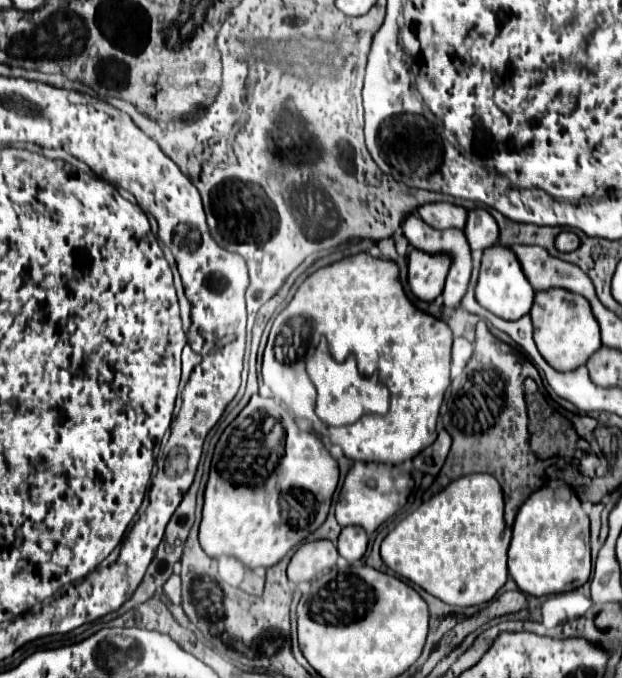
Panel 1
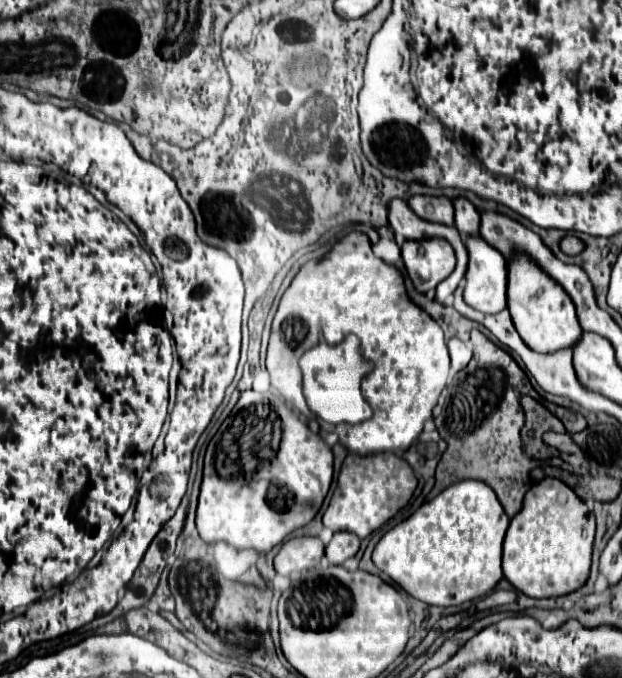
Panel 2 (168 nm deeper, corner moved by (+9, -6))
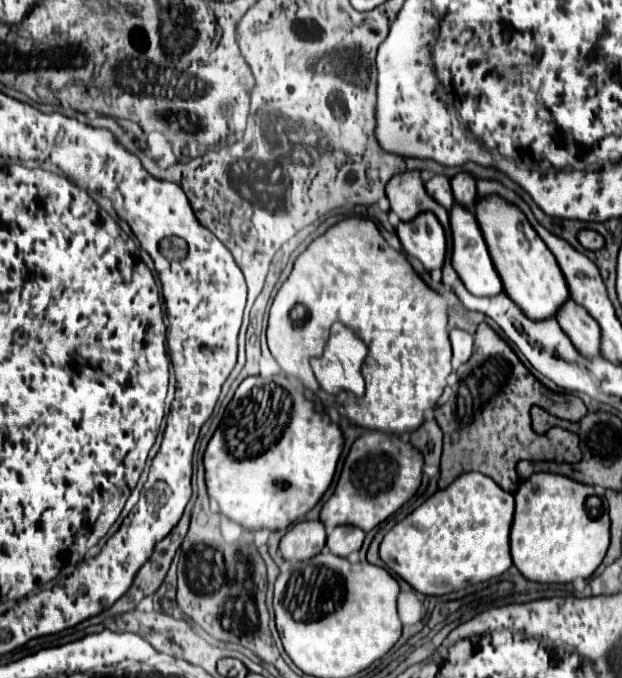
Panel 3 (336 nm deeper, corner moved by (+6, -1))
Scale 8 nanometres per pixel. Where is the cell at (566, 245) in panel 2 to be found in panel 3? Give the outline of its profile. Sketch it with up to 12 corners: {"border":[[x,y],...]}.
{"border":[[581,230],[579,242],[587,250],[601,250],[605,238],[595,230]]}

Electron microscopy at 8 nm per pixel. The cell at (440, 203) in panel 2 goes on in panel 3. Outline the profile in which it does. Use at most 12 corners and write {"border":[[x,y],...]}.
{"border":[[433,176],[427,192],[447,210],[455,204],[449,178]]}

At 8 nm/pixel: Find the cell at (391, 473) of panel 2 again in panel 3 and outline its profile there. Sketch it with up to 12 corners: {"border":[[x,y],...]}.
{"border":[[369,432],[321,508],[369,532],[417,492],[423,454]]}

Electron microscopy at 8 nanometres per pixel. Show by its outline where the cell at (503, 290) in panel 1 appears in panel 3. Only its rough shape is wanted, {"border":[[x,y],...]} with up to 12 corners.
{"border":[[449,210],[451,264],[477,296],[503,290],[475,214]]}

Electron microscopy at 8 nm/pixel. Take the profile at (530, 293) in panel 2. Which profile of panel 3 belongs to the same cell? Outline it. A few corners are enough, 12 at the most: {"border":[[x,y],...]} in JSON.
{"border":[[505,198],[475,218],[509,298],[533,320],[569,298],[551,250]]}

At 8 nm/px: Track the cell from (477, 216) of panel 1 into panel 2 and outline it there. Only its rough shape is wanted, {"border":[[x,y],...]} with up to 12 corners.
{"border":[[468,199],[454,201],[456,229],[464,239],[480,235],[480,213]]}

